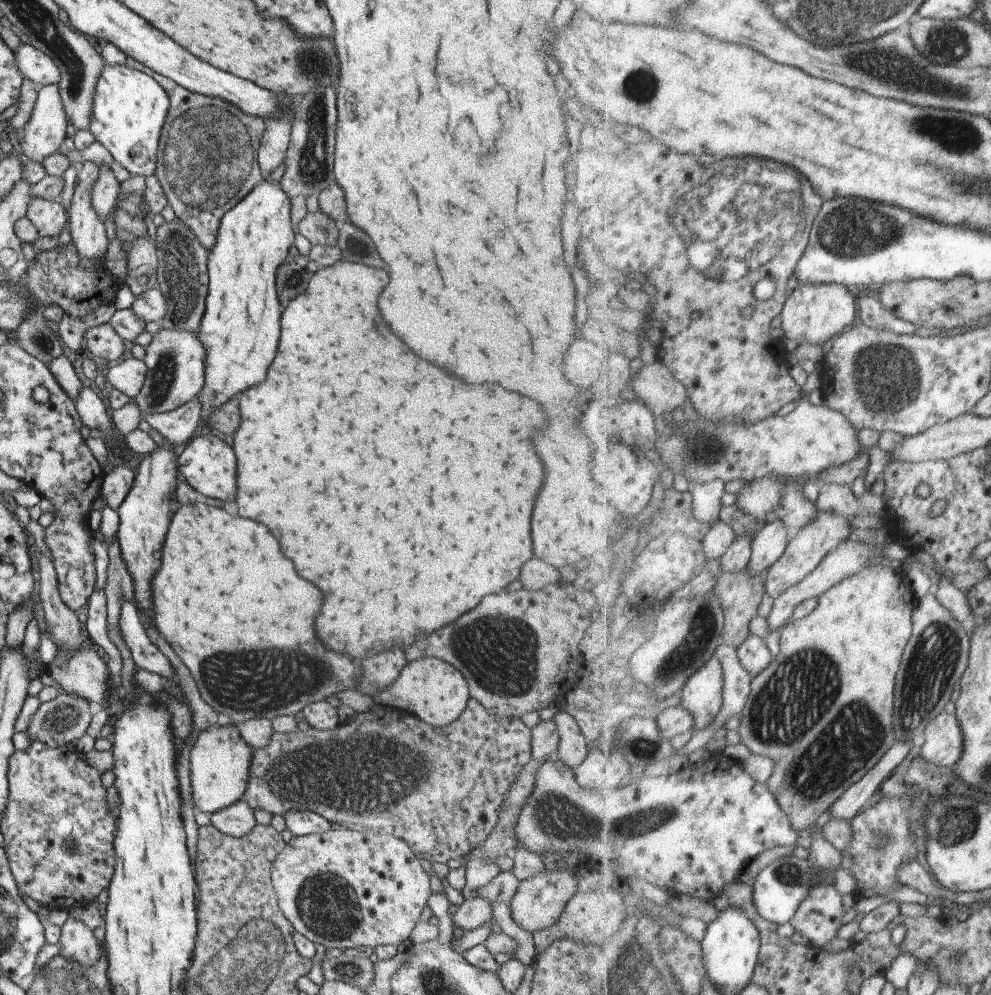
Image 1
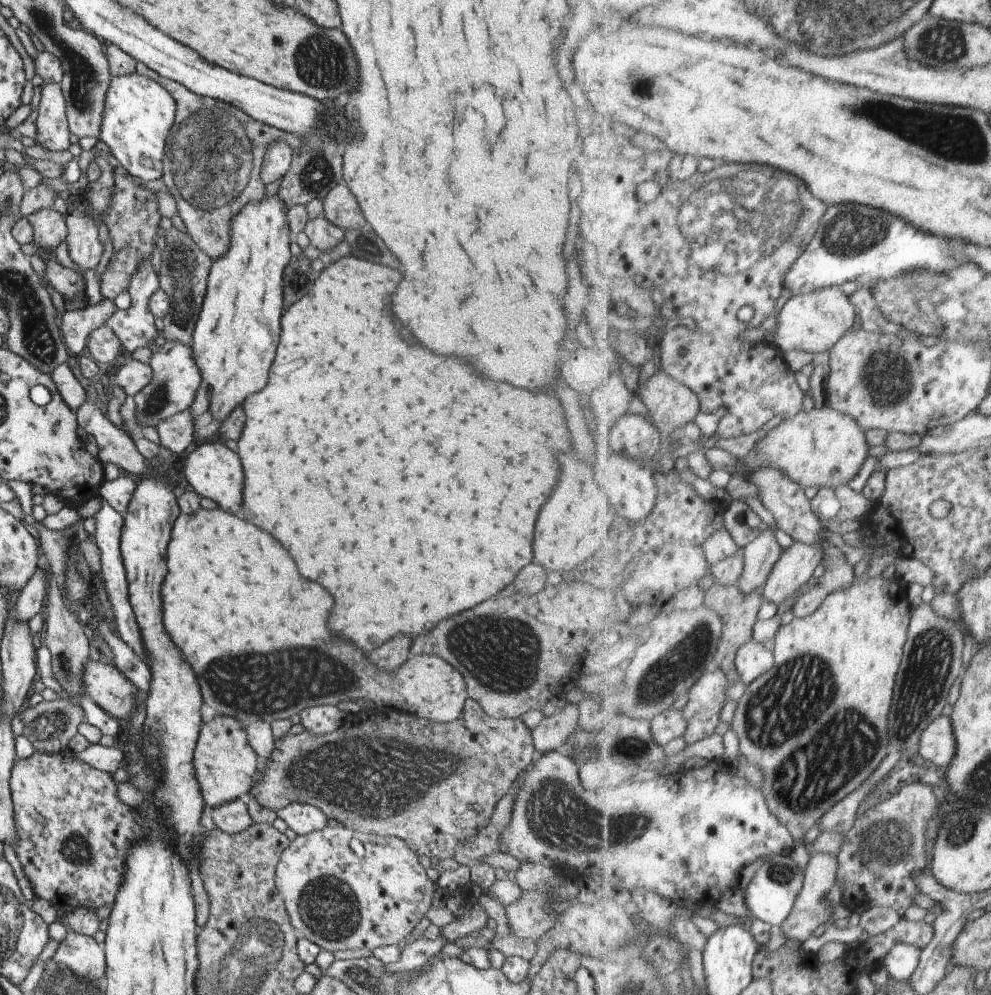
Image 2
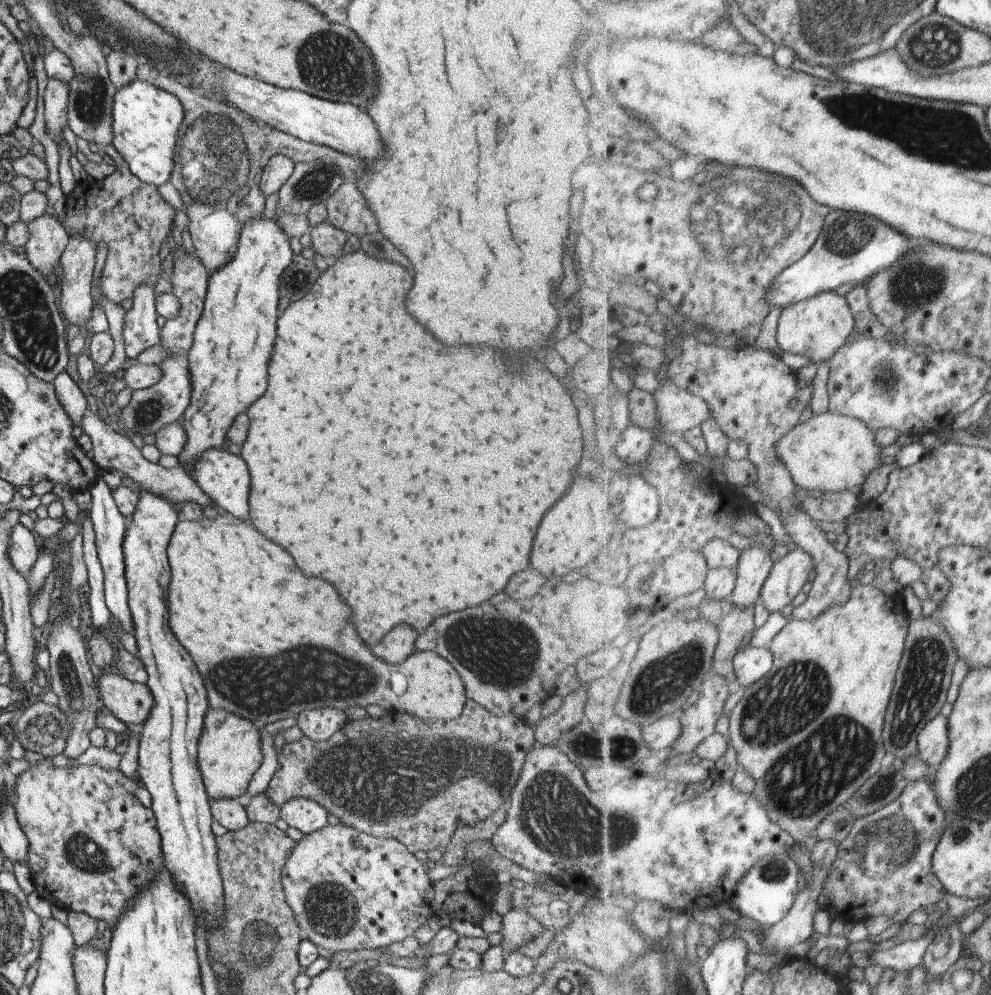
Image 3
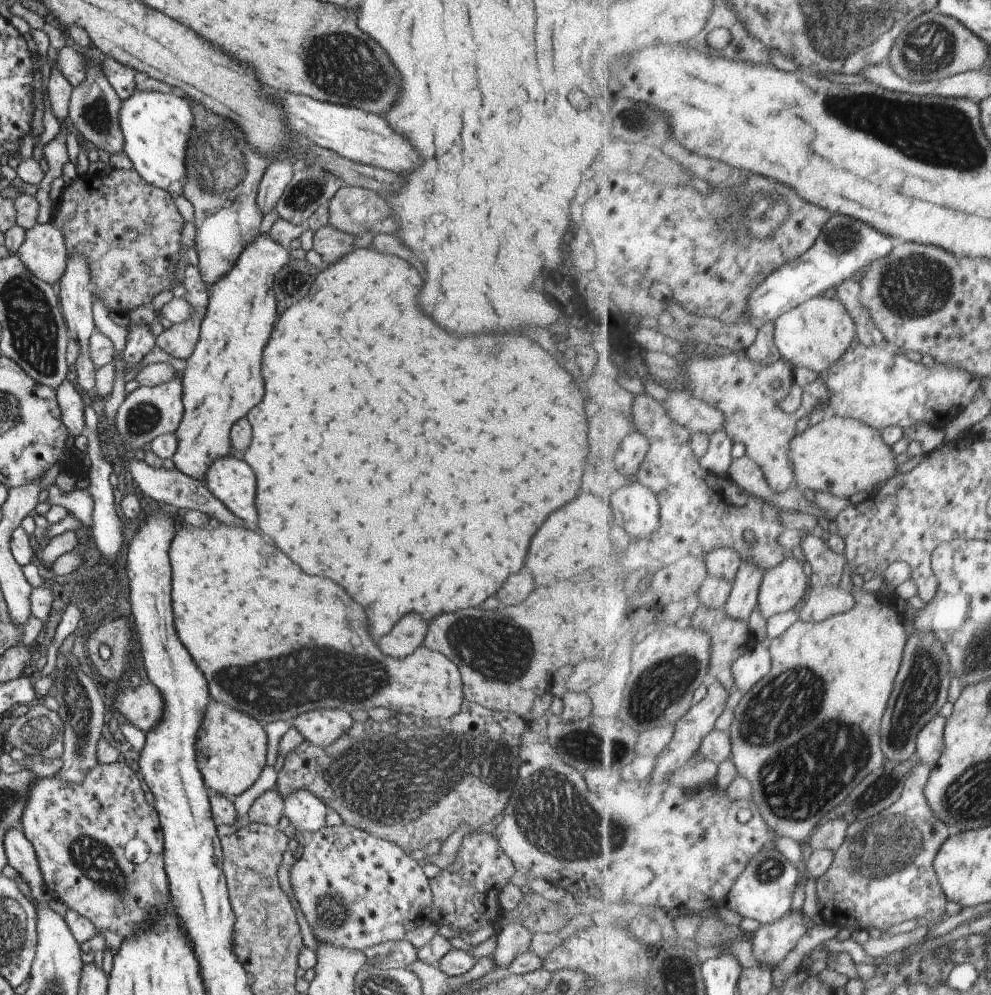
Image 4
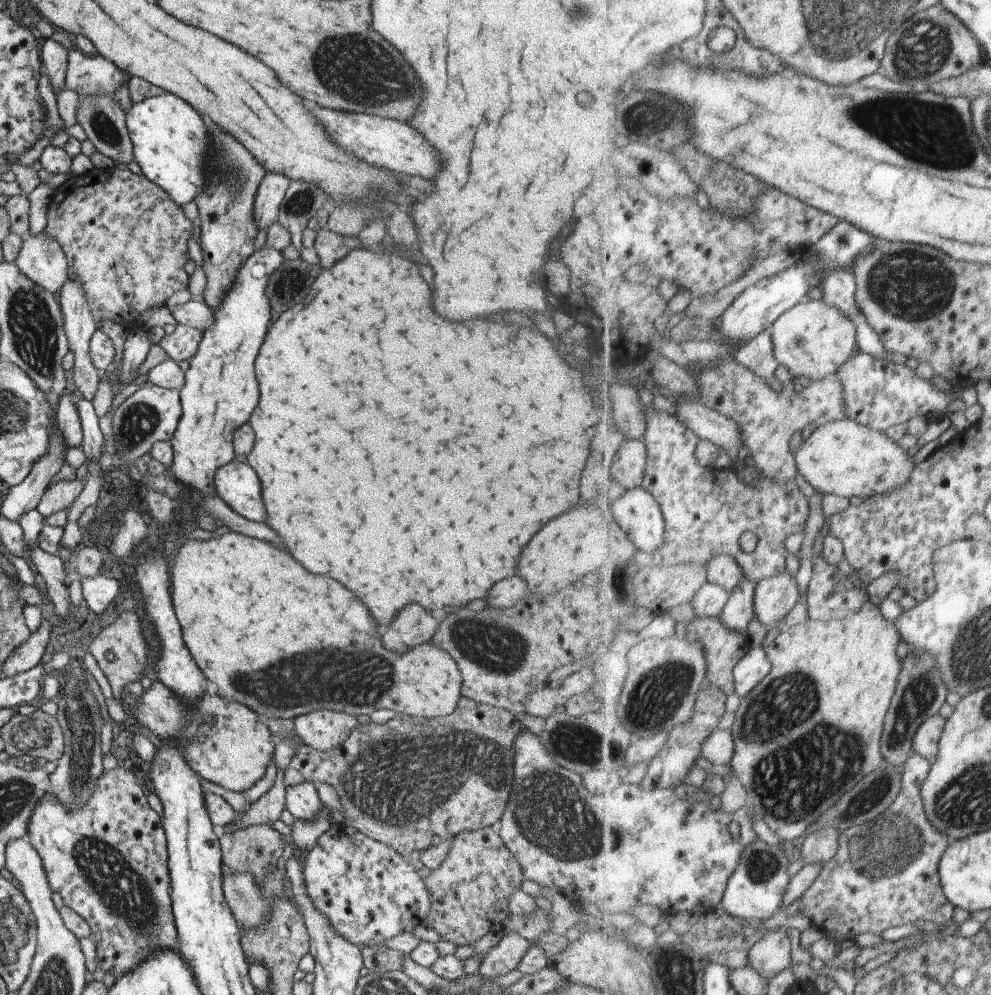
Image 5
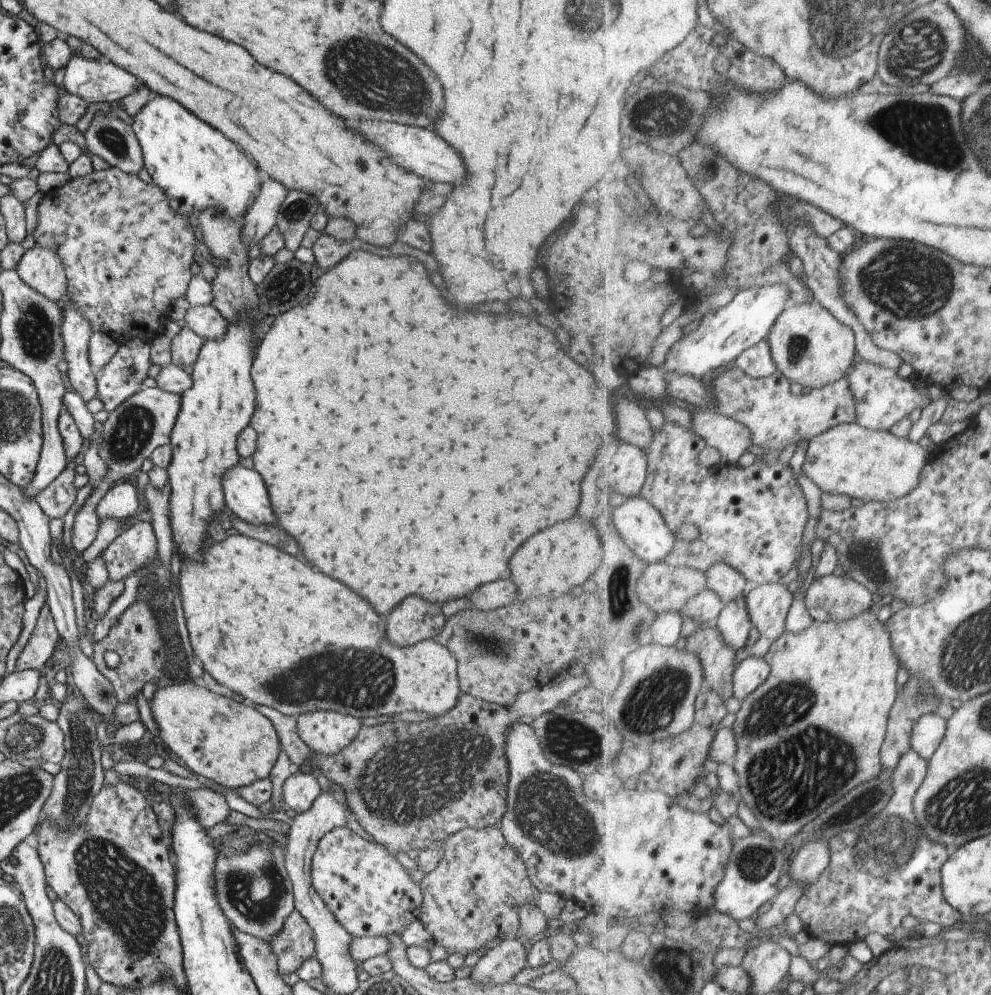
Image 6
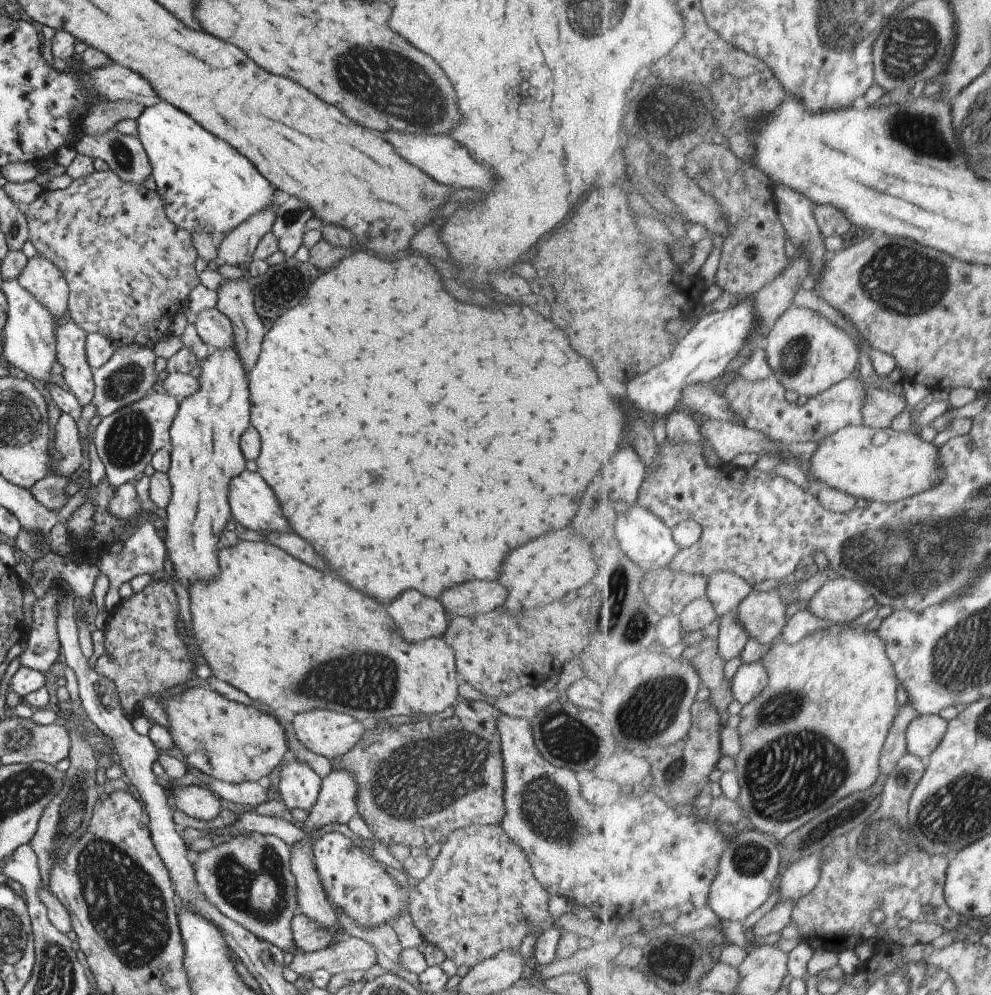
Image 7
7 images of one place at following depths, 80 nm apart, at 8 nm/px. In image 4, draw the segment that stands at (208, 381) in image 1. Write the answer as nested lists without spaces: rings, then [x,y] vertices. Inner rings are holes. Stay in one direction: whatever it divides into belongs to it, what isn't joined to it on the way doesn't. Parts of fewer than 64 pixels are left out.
[[[268,232],[264,234],[257,234],[255,238],[251,238],[247,244],[245,244],[245,248],[241,250],[241,254],[237,256],[237,260],[235,260],[235,264],[225,276],[221,276],[208,291],[208,304],[206,305],[206,312],[203,314],[203,319],[199,324],[199,331],[197,334],[197,343],[193,348],[193,352],[186,359],[186,366],[183,372],[180,374],[181,378],[181,386],[183,386],[183,392],[181,394],[181,402],[183,402],[183,410],[182,416],[177,428],[175,428],[175,438],[177,438],[177,450],[175,450],[175,454],[170,459],[173,462],[175,469],[179,470],[181,474],[185,474],[185,476],[189,476],[189,478],[195,478],[196,480],[203,481],[203,474],[207,472],[207,468],[209,468],[209,464],[215,460],[215,458],[221,458],[221,456],[228,456],[231,454],[230,449],[230,431],[233,427],[233,424],[236,423],[237,420],[240,420],[242,417],[246,417],[247,412],[261,400],[261,394],[263,394],[263,376],[261,376],[261,352],[263,352],[263,348],[265,348],[265,340],[269,338],[269,334],[271,334],[271,326],[275,324],[275,298],[273,298],[273,294],[271,294],[271,282],[273,282],[273,278],[275,278],[275,274],[289,262],[289,248],[283,248],[283,246],[279,246],[277,242],[273,242],[271,238],[269,238]]]

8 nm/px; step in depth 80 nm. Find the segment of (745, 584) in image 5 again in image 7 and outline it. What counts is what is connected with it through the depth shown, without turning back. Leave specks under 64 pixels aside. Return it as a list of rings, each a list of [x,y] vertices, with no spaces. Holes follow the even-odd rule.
[[[733,610],[729,614],[720,616],[719,654],[723,660],[733,660],[741,656],[741,652],[747,646],[749,632],[745,626],[739,622],[738,610]]]

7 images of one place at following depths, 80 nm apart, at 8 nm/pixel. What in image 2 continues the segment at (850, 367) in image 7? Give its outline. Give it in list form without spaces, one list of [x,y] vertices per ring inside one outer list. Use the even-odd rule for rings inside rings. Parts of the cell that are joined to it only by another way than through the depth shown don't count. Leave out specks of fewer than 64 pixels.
[[[839,287],[791,297],[777,316],[775,345],[782,352],[804,350],[813,354],[831,352],[847,334],[858,327],[859,313],[850,297]]]

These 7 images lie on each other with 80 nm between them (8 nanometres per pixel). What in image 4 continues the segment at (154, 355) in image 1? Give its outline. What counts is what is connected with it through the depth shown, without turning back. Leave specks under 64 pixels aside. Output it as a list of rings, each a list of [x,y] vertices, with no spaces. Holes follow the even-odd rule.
[[[178,375],[173,380],[167,380],[159,386],[138,387],[133,392],[127,393],[125,400],[117,408],[113,425],[117,434],[121,436],[123,451],[132,453],[135,450],[143,449],[146,444],[151,443],[153,438],[174,432],[182,416],[182,392],[183,386],[181,386],[181,378]]]

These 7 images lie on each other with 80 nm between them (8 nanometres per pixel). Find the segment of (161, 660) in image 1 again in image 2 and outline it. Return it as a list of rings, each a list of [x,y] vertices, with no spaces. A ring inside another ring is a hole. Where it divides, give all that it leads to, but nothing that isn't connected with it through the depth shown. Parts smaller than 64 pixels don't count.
[[[97,494],[96,497],[99,499],[100,506],[97,512],[92,515],[93,520],[95,520],[93,540],[95,540],[95,544],[98,548],[99,566],[102,580],[104,581],[104,590],[111,607],[119,638],[146,664],[146,652],[142,647],[140,635],[138,634],[138,626],[132,608],[128,603],[127,583],[120,555],[119,543],[122,515],[115,512],[115,510],[111,508],[111,505],[103,497],[99,496],[99,494]]]

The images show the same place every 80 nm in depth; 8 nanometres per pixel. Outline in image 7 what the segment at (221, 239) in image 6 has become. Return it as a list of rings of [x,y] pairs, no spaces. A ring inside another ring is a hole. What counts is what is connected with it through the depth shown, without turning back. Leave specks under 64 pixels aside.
[[[247,275],[240,278],[222,280],[217,290],[217,302],[215,302],[216,310],[227,318],[232,328],[232,341],[237,354],[241,356],[241,364],[245,364],[245,374],[253,368],[257,356],[259,356],[260,345],[265,332],[263,332],[263,324],[261,318],[255,314],[255,304],[253,304],[253,292],[249,286]]]

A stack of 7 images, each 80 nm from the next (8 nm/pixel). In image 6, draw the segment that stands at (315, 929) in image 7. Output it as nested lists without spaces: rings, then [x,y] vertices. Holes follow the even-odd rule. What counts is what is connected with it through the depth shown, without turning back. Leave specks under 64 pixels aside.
[[[291,910],[277,936],[267,940],[271,952],[277,960],[277,972],[285,979],[296,973],[299,964],[313,955],[313,934],[307,922],[295,911]]]

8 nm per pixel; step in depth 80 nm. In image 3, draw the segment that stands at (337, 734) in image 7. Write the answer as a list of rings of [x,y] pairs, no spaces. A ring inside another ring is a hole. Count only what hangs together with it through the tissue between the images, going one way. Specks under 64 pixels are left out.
[[[326,707],[299,712],[295,725],[304,736],[314,742],[320,742],[328,740],[329,736],[336,734],[348,721],[343,711]]]

